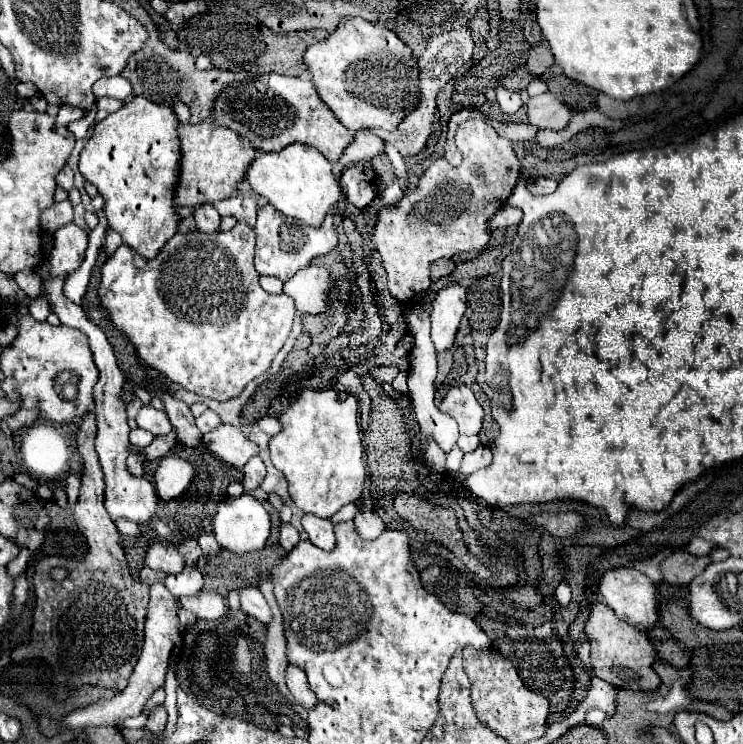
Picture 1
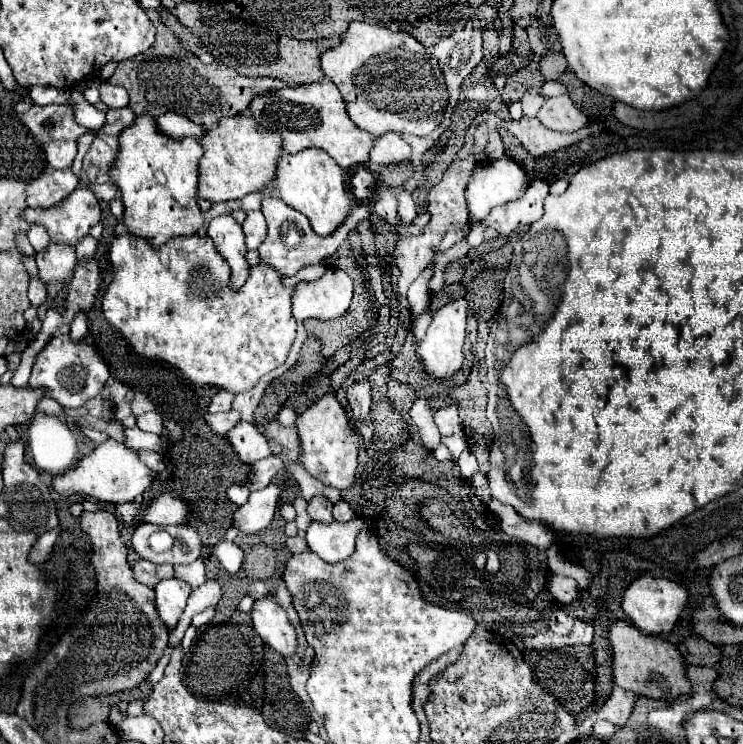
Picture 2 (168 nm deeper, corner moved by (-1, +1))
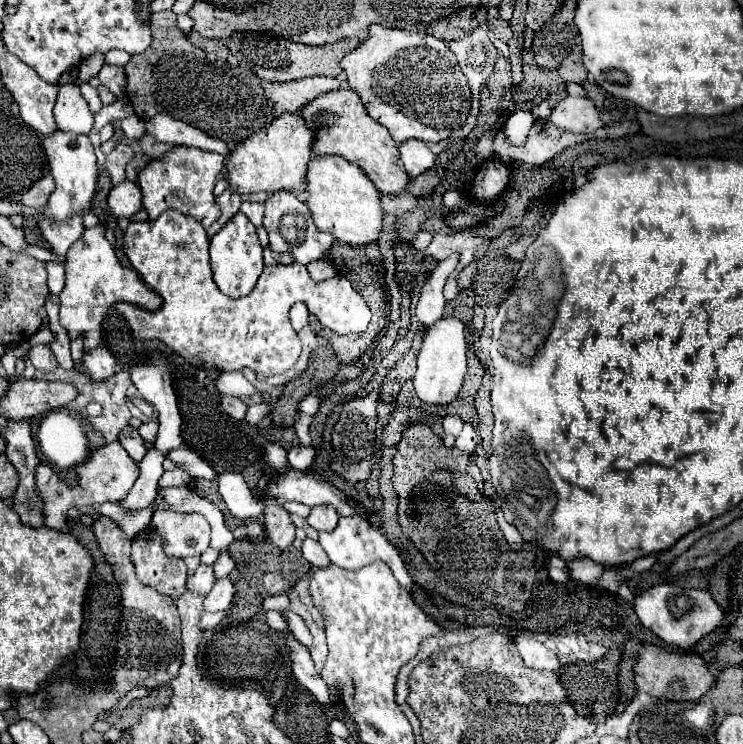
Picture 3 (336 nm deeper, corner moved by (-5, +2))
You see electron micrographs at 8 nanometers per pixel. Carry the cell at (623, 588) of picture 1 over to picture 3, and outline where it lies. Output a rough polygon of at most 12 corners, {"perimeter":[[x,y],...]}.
{"perimeter":[[655,585],[635,599],[643,627],[679,651],[723,625],[709,591]]}

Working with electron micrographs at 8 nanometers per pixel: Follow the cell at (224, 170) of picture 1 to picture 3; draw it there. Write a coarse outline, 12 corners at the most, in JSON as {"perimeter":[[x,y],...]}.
{"perimeter":[[281,115],[229,155],[237,193],[305,185],[315,131]]}

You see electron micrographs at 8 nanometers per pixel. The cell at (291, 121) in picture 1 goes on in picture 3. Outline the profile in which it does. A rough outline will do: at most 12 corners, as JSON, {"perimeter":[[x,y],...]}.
{"perimeter":[[353,89],[317,97],[301,117],[315,155],[359,165],[385,195],[411,177],[399,145]]}

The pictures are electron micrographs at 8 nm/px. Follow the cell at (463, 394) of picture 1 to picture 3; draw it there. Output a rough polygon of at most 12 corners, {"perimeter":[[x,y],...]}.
{"perimeter":[[457,415],[443,419],[447,435],[457,437],[463,429],[463,421]]}

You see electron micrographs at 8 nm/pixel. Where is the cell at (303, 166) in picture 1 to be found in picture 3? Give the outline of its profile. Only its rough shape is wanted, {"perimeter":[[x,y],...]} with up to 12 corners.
{"perimeter":[[315,157],[307,207],[357,247],[383,229],[381,193],[355,163]]}

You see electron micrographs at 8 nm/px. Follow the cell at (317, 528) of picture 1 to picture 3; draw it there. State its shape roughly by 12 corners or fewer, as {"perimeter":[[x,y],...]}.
{"perimeter":[[341,517],[333,533],[319,533],[331,563],[361,569],[391,567],[407,591],[413,579],[399,551],[359,517]]}

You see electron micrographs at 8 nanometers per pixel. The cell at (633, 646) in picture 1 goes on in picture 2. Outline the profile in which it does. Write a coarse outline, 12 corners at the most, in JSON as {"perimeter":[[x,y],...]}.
{"perimeter":[[613,620],[613,682],[655,700],[687,694],[671,642]]}

